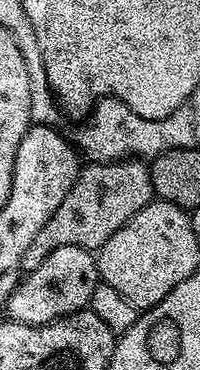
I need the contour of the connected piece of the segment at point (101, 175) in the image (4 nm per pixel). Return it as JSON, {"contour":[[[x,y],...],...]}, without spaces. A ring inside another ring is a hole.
{"contour":[[[134,157],[118,159],[115,163],[90,163],[78,172],[72,189],[60,201],[60,207],[36,233],[32,245],[24,249],[21,270],[23,272],[36,269],[52,249],[60,249],[60,245],[76,245],[88,251],[97,252],[99,247],[123,227],[129,219],[136,217],[144,205],[155,198],[154,186],[150,180],[150,169],[145,162]]]}

